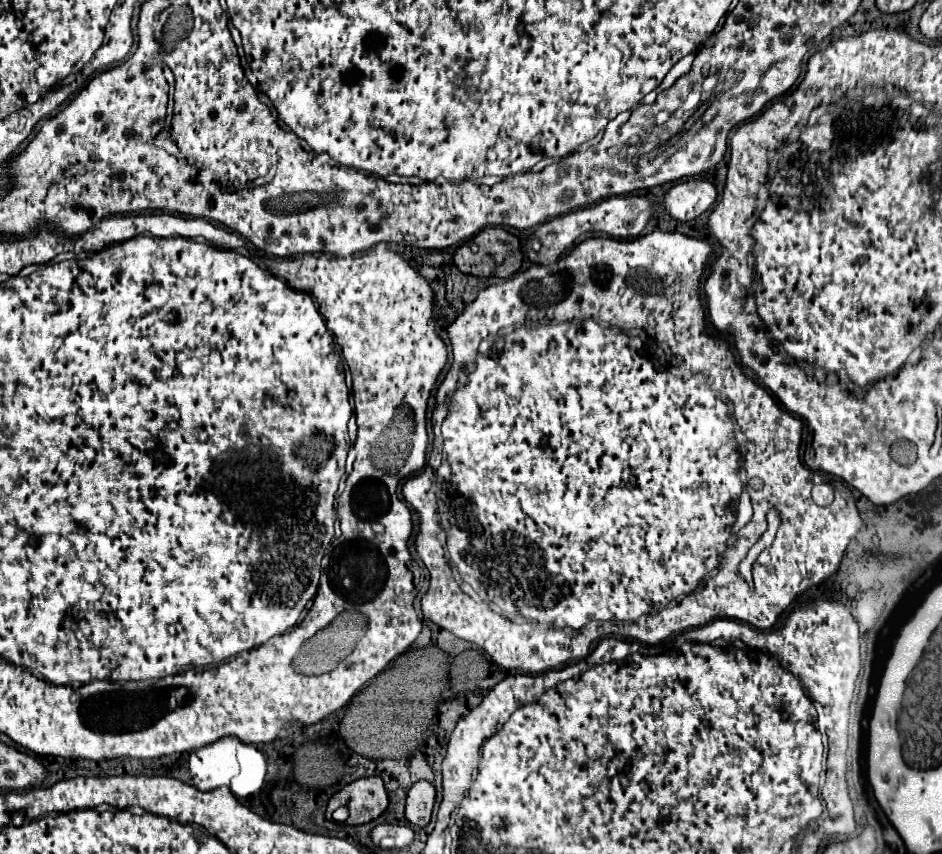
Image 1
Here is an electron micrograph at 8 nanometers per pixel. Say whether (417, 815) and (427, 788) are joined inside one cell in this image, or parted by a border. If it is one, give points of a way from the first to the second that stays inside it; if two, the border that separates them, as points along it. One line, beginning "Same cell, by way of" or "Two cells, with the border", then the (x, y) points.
Same cell, by way of (415, 811)

